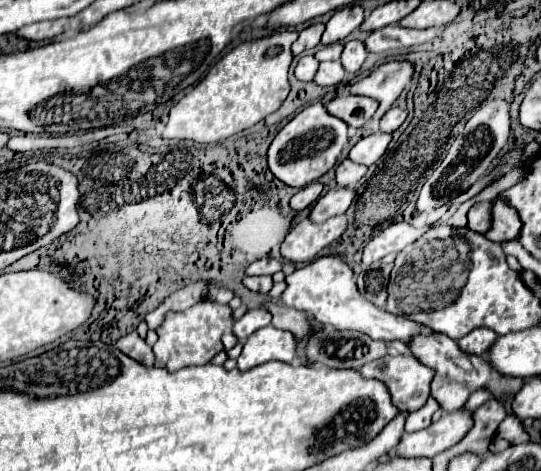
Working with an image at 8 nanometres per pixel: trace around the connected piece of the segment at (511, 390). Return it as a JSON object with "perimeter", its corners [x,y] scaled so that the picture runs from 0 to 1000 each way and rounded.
{"perimeter":[[[802,709],[802,713],[787,713],[787,722],[765,722],[765,730],[758,735],[762,752],[791,781],[802,786],[802,807],[795,815],[799,824],[799,841],[813,854],[813,866],[835,875],[847,870],[872,832],[887,828],[887,824],[902,824],[913,845],[932,845],[943,837],[954,837],[965,824],[965,803],[950,803],[939,794],[924,794],[902,760],[895,756],[880,756],[880,752],[861,752],[850,743],[850,735],[821,713],[821,709]]]}

